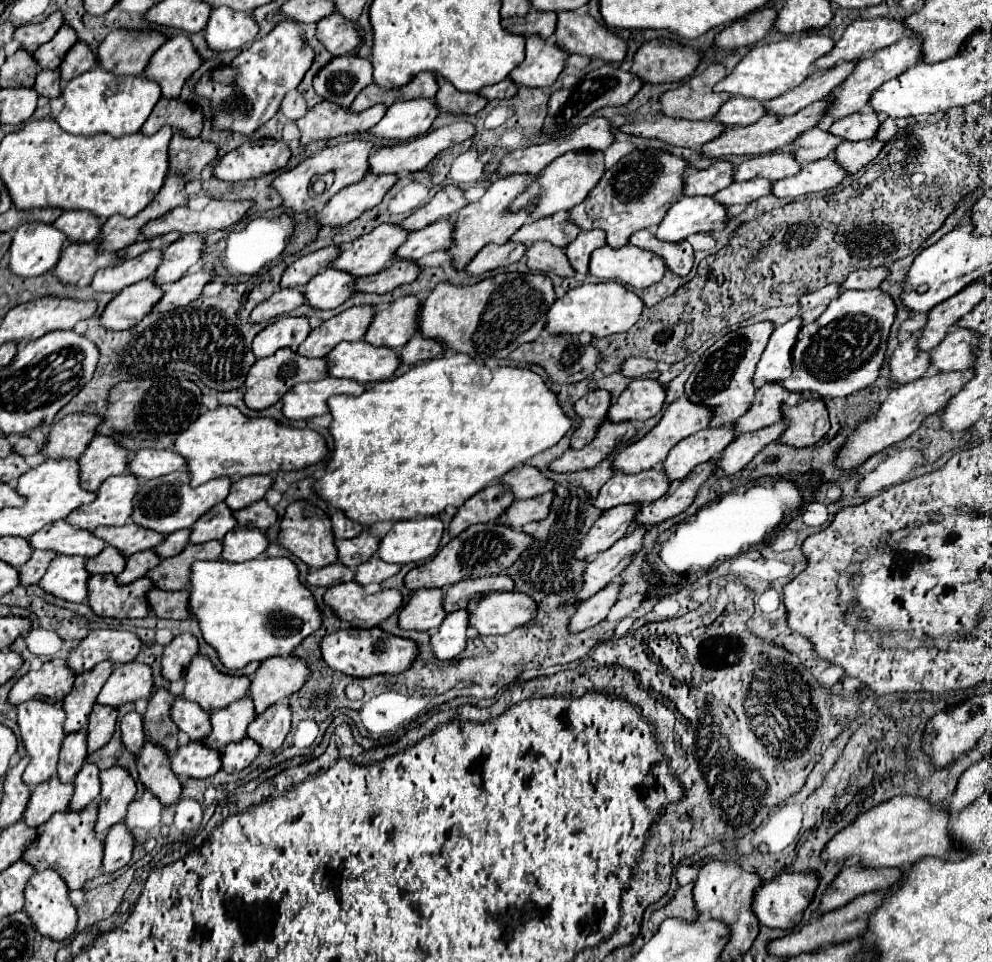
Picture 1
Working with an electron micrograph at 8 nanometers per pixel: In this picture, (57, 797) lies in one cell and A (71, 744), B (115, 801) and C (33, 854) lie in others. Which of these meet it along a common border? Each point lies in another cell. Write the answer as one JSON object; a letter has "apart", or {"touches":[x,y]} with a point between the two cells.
{"A":{"touches":[62,781]},"B":"apart","C":{"touches":[50,818]}}

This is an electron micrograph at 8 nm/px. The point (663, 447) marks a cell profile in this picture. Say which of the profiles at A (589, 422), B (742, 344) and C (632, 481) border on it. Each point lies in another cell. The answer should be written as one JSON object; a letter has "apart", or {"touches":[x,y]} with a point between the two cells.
{"A":"apart","B":{"touches":[702,405]},"C":{"touches":[638,472]}}

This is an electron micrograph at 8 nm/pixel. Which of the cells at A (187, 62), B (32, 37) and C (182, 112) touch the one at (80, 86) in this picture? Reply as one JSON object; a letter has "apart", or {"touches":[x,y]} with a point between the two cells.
{"A":{"touches":[156,81]},"B":"apart","C":{"touches":[150,113]}}

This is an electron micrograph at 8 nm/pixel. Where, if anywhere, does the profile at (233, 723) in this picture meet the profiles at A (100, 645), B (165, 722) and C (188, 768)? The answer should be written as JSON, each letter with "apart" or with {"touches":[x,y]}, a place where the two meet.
{"A":"apart","B":"apart","C":{"touches":[211,748]}}

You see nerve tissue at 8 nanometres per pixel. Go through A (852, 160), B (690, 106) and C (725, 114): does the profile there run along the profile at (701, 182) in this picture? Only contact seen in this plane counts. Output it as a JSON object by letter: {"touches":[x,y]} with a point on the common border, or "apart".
{"A":"apart","B":"apart","C":"apart"}

